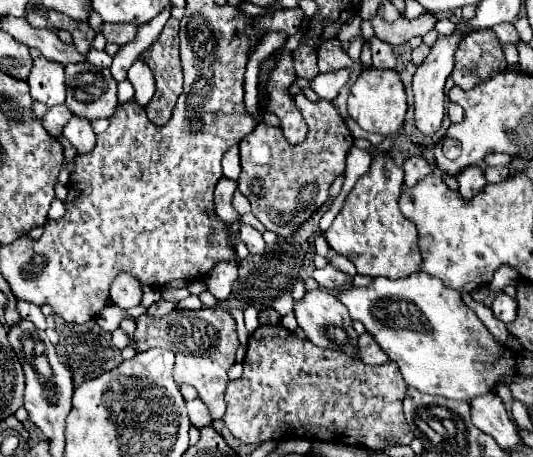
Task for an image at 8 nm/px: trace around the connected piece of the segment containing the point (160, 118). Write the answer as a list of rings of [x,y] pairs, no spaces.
[[[169,18],[163,32],[159,34],[159,38],[151,44],[151,48],[147,48],[141,58],[147,62],[147,66],[151,68],[155,82],[157,82],[157,96],[151,98],[151,104],[145,108],[147,116],[153,120],[153,124],[165,124],[171,118],[171,112],[175,108],[175,102],[179,98],[179,94],[183,92],[183,68],[179,62],[179,20]]]

